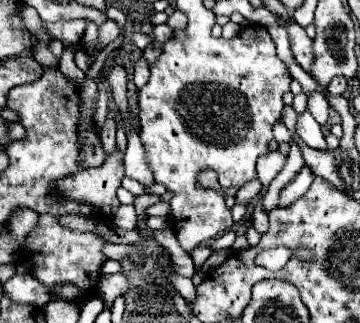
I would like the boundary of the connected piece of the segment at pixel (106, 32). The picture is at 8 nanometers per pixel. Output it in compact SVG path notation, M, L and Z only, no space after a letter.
M108 19L104 25L100 25L98 29L100 29L100 31L98 31L98 43L96 43L96 47L100 47L100 51L120 35L118 25L116 25L114 21L110 21L110 19Z

